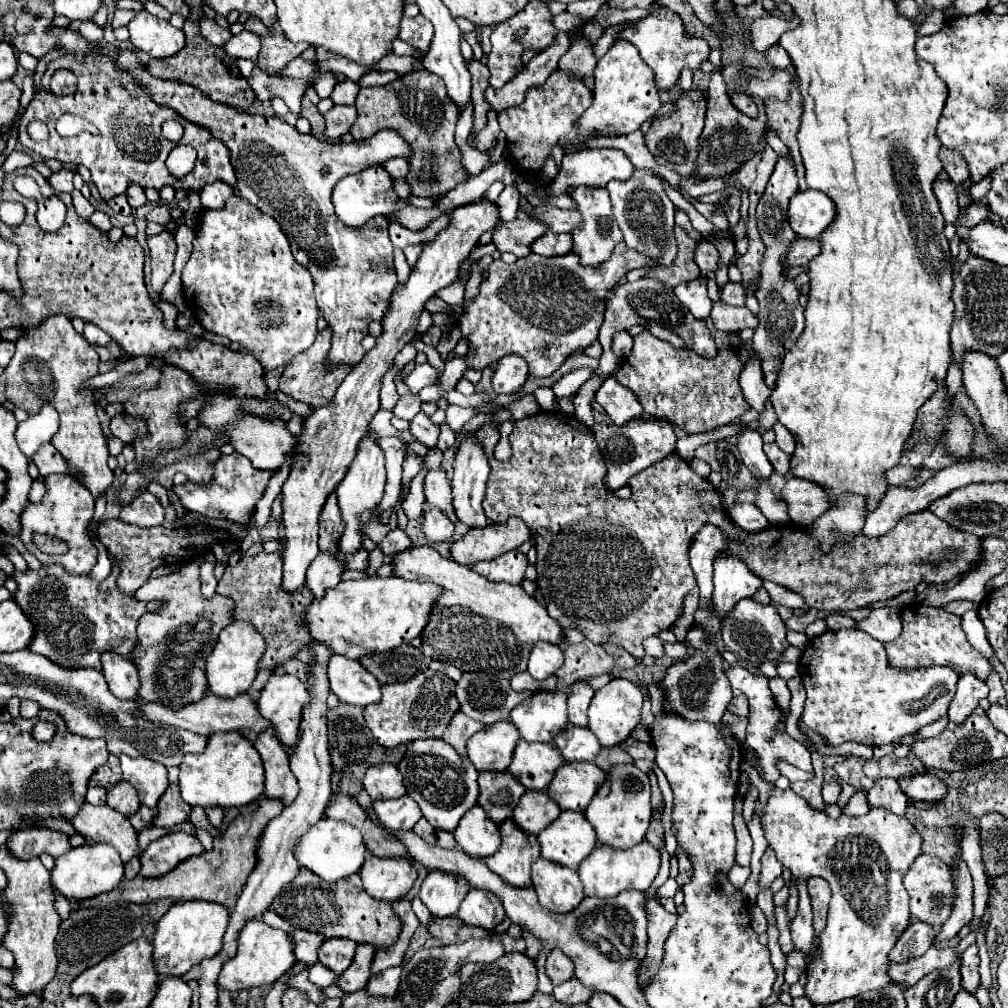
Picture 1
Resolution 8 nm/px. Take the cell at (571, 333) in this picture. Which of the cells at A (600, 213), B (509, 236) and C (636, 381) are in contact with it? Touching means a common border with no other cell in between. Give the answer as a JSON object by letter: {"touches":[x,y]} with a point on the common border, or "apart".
{"A":{"touches":[595,265]},"B":{"touches":[523,257]},"C":"apart"}

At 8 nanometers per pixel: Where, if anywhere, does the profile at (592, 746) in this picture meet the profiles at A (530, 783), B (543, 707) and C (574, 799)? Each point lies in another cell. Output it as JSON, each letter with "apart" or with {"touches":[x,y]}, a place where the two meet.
{"A":{"touches":[559,750]},"B":{"touches":[559,732]},"C":{"touches":[579,760]}}

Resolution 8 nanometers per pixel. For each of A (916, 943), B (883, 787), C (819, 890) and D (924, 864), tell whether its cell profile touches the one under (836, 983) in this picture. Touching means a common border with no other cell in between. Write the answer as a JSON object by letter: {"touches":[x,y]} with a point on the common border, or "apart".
{"A":{"touches":[897,939]},"B":{"touches":[888,811]},"C":{"touches":[811,905]},"D":{"touches":[905,889]}}

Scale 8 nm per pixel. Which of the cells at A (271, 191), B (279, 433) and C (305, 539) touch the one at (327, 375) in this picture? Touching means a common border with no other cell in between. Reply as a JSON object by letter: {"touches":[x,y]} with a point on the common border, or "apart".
{"A":{"touches":[329,349]},"B":"apart","C":{"touches":[336,391]}}

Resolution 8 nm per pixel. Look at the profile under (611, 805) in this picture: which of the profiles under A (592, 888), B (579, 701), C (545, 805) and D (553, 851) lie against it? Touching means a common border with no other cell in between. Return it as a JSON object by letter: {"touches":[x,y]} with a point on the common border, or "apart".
{"A":{"touches":[620,849]},"B":"apart","C":"apart","D":{"touches":[592,827]}}

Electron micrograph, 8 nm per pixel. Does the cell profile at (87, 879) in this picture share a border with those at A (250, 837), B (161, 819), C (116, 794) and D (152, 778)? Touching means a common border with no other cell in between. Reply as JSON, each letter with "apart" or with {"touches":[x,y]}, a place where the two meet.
{"A":{"touches":[101,893]},"B":"apart","C":"apart","D":"apart"}

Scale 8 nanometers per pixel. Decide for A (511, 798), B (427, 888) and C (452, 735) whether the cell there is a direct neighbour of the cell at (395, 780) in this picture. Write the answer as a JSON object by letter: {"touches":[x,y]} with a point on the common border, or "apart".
{"A":"apart","B":"apart","C":"apart"}

